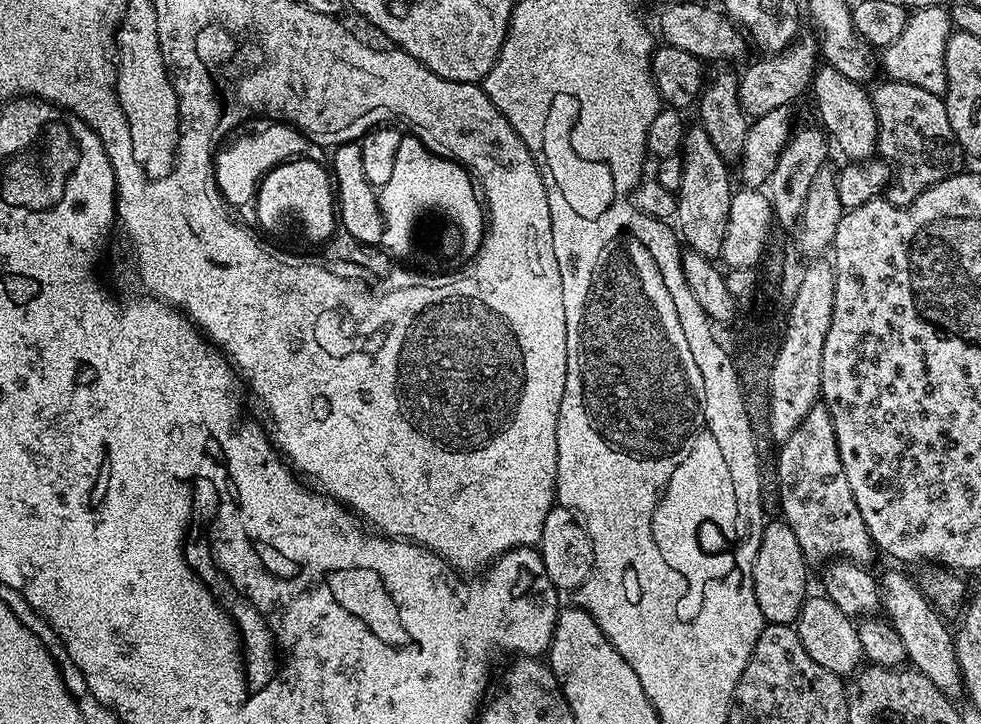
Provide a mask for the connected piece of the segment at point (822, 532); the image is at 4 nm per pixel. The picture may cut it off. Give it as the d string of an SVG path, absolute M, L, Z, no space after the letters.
M812 407L806 418L802 418L798 430L779 445L778 456L779 452L780 464L777 463L775 469L780 482L780 512L790 530L794 530L806 559L827 562L843 558L863 566L871 565L874 545L870 530L866 530L866 522L862 522L862 510L858 510L846 470L842 470L834 422L827 408Z

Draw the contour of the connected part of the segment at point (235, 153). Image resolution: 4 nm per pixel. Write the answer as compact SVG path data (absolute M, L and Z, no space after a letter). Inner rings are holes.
M287 122L275 123L268 124L265 128L256 128L253 132L244 132L241 136L233 135L217 151L215 155L216 186L219 195L223 196L229 205L251 205L255 201L260 183L272 168L293 158L309 155L310 142L300 131Z

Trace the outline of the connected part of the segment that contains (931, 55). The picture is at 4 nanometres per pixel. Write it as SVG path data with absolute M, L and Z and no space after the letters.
M945 7L915 9L908 17L906 29L883 51L880 58L883 71L885 68L891 79L943 95L948 84L944 68L945 48L951 33L951 15Z

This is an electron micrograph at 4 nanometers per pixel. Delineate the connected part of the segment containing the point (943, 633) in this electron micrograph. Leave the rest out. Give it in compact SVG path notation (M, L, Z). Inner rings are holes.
M892 568L884 577L882 575L879 577L878 583L883 615L902 640L907 663L922 674L926 674L926 678L930 678L930 682L934 682L934 686L938 686L942 694L949 698L963 697L964 679L956 658L954 632L951 627L948 629L944 625L945 617L932 607L924 597L919 583L913 577L911 580L906 573Z

